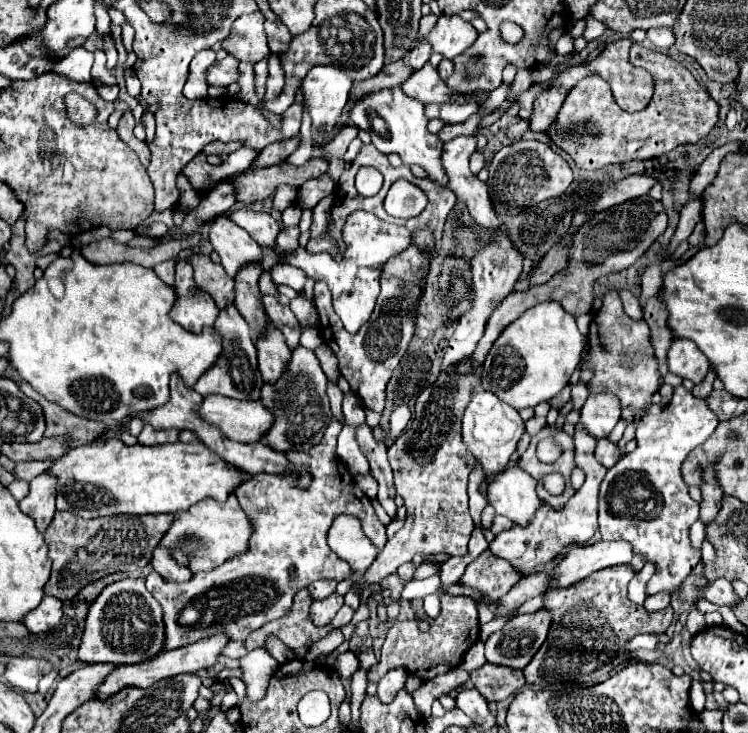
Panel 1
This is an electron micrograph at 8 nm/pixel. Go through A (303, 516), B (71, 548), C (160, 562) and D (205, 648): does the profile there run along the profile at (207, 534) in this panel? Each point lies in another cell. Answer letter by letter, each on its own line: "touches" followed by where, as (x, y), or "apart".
A: touches (247, 542)
B: touches (167, 530)
C: touches (176, 559)
D: apart

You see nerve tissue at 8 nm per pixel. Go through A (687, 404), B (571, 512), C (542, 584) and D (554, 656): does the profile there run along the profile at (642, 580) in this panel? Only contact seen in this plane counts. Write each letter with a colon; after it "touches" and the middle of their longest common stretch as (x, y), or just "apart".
A: touches (651, 576)
B: apart
C: apart
D: touches (627, 591)

